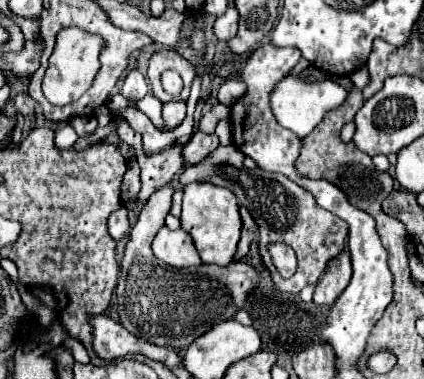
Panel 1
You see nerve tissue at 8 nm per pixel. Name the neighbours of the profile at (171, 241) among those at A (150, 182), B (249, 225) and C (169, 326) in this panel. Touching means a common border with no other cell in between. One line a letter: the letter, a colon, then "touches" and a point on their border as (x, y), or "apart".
A: apart
B: apart
C: touches (169, 264)

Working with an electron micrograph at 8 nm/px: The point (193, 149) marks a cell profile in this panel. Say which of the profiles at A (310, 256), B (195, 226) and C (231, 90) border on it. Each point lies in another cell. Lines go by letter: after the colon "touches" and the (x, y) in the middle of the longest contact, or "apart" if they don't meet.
A: touches (204, 159)
B: apart
C: apart

